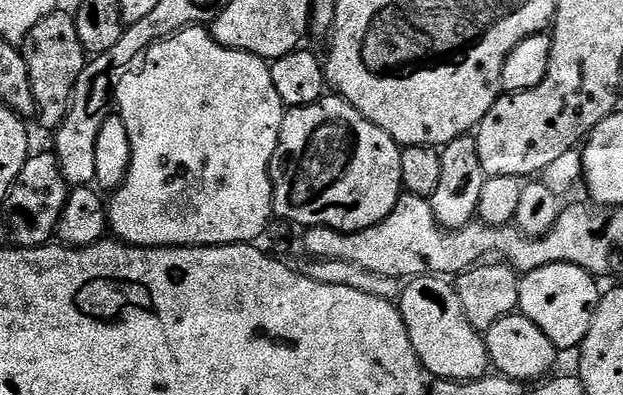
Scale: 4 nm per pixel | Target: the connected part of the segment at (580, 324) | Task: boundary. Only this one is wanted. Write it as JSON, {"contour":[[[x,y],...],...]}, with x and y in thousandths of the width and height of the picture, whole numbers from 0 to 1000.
{"contour":[[[886,668],[865,684],[852,684],[836,699],[833,724],[835,797],[846,803],[896,886],[907,881],[931,884],[936,856],[942,856],[942,835],[949,835],[949,805],[955,805],[955,785],[968,747],[960,701],[942,684],[915,668]]]}

